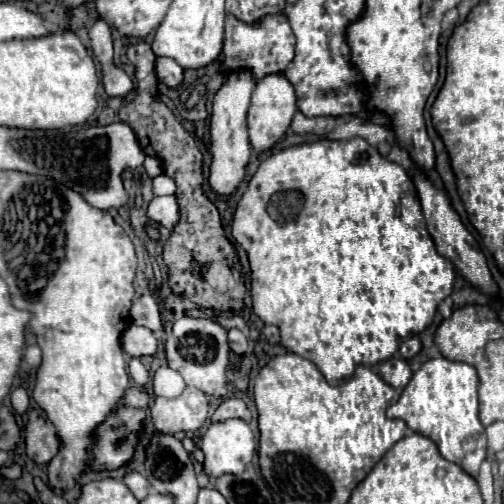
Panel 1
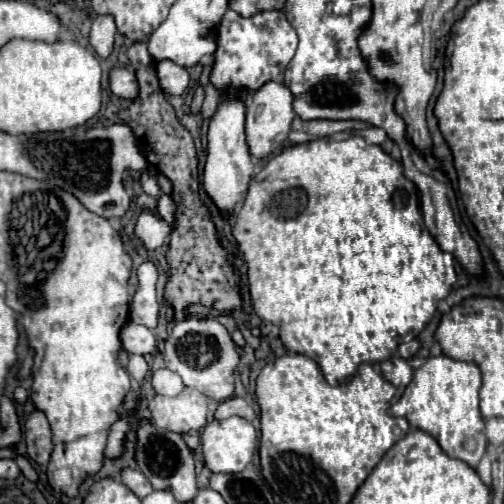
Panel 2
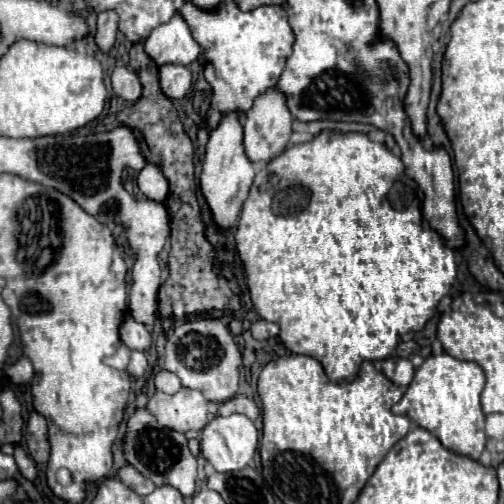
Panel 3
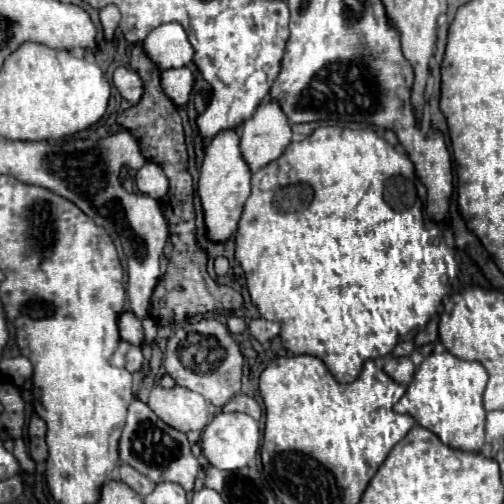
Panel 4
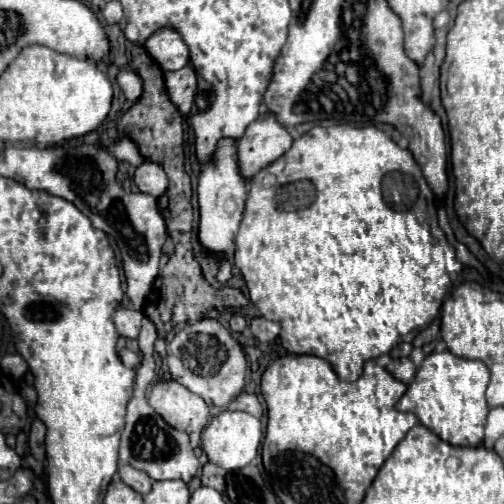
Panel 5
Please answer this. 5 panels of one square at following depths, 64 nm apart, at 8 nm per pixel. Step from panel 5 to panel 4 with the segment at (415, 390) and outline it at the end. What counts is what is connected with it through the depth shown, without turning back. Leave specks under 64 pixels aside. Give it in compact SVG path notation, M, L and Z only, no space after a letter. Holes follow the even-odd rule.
M450 352L430 354L416 368L414 380L406 388L406 394L396 402L394 410L400 414L410 414L420 426L434 432L450 448L480 452L484 446L486 410L482 406L482 392L486 382L488 372L480 362L460 360Z

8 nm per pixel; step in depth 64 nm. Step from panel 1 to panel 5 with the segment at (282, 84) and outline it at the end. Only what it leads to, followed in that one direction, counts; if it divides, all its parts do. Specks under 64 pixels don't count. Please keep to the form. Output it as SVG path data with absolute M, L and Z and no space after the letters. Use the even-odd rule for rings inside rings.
M272 112L260 114L238 140L238 162L246 178L278 160L292 146L292 136Z

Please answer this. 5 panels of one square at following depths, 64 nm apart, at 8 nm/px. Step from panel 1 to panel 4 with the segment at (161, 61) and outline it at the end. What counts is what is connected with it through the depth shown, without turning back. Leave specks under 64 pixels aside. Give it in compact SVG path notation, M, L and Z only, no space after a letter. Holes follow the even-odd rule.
M188 68L162 70L162 88L174 104L186 104L192 92L192 72Z

